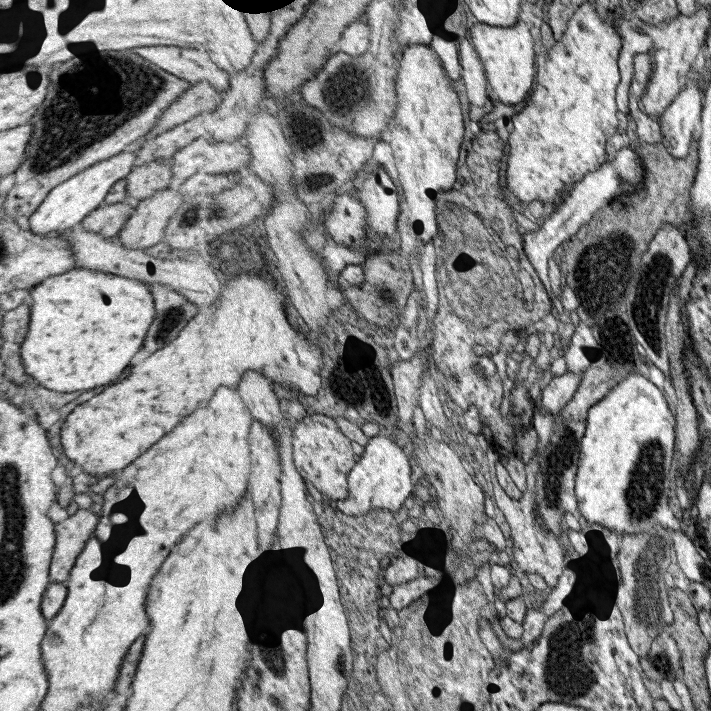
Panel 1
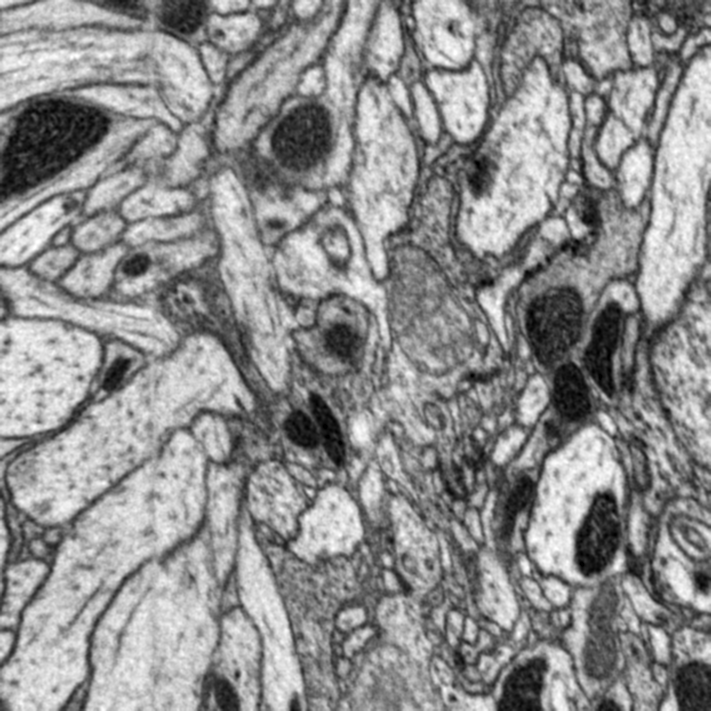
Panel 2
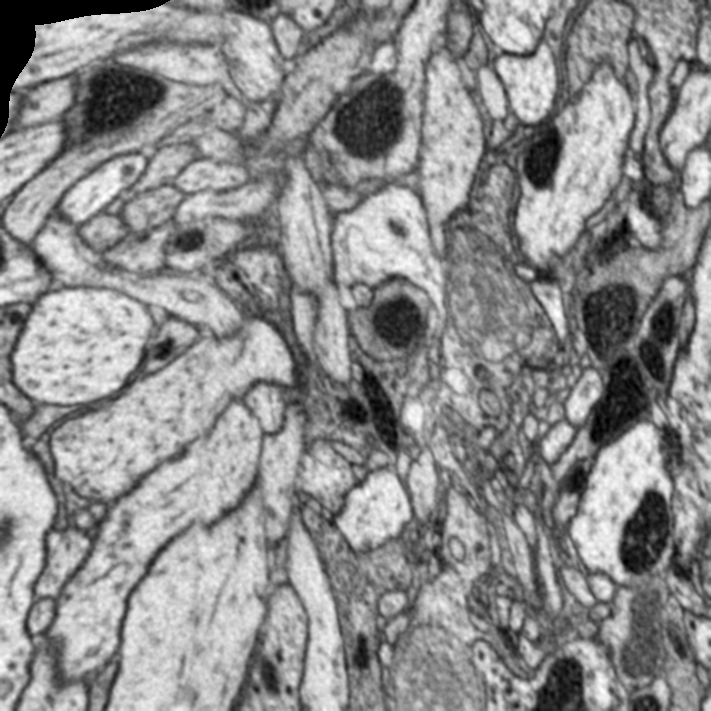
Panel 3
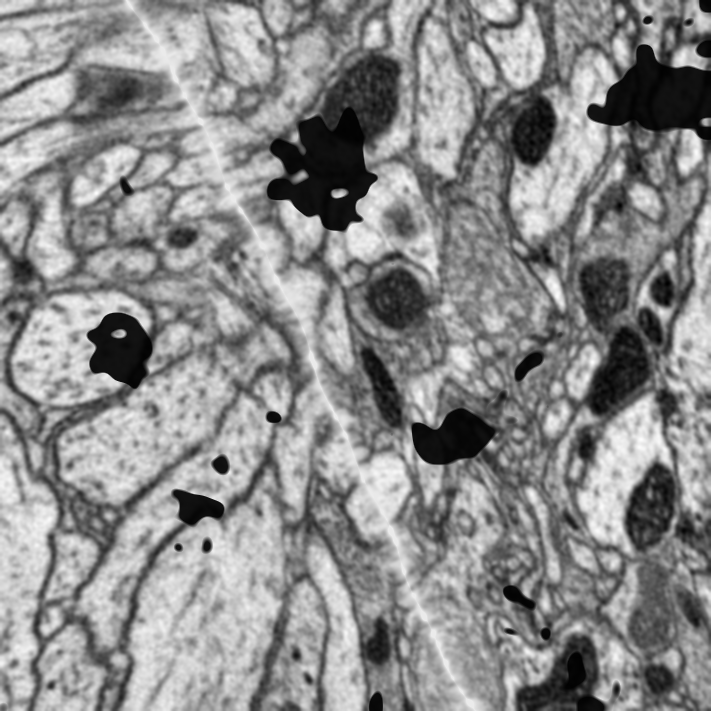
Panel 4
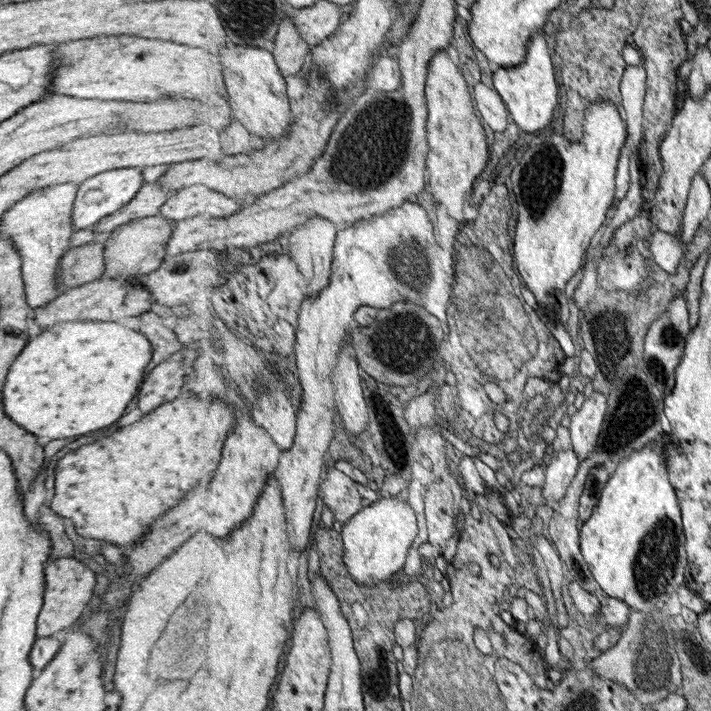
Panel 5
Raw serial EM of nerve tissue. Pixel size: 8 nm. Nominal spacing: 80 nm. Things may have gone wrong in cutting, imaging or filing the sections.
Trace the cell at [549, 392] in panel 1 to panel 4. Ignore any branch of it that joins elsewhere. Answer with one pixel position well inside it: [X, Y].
[555, 424]

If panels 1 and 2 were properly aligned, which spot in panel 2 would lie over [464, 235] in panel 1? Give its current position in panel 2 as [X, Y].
[414, 277]

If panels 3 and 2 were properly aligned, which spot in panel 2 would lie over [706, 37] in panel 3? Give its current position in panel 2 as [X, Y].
[641, 46]

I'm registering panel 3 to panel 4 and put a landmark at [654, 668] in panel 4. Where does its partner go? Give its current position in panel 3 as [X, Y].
[644, 704]

